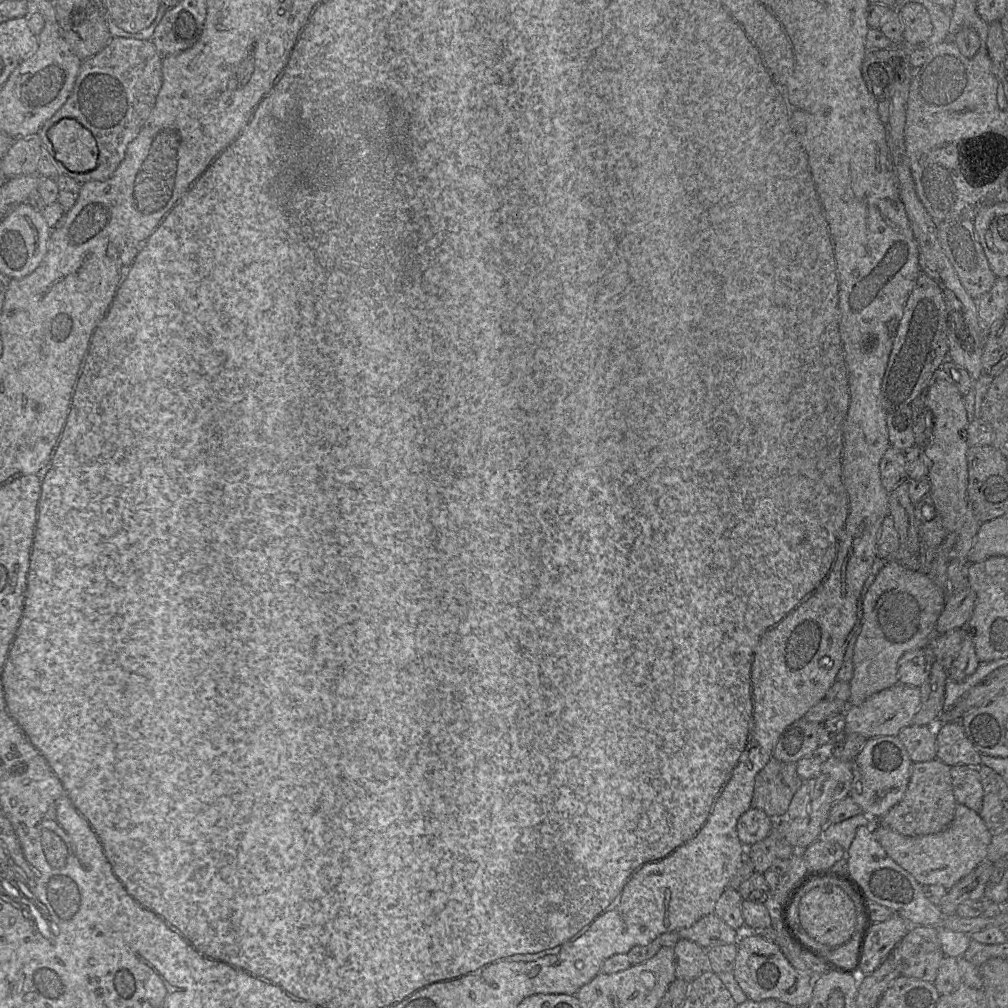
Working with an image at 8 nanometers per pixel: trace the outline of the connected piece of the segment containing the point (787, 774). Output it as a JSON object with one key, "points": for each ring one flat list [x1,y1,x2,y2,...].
{"points":[[771,758,755,777,751,807,763,810,771,818,785,816,803,782,796,769,795,762]]}

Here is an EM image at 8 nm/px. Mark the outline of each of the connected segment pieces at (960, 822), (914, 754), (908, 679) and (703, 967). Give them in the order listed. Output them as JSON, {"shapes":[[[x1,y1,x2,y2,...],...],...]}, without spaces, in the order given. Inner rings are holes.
{"shapes":[[[958,803,951,824,945,830,935,834,904,836,879,822,872,825,872,830,887,855,908,871,921,885,938,884,946,889,950,889,978,864,986,860,993,837,978,812]],[[911,724,902,729,897,737,904,745,913,763,927,762,936,759,935,726]],[[929,646,906,652,898,661,898,683,920,687,935,660]],[[680,939,673,947,675,959,675,976,691,982,702,973,711,971,707,949,697,943]]]}

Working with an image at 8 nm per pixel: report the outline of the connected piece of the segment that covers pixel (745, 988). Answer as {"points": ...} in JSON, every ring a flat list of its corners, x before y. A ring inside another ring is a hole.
{"points":[[750,931,740,933,736,945,737,955,732,973,747,999,776,999,791,1007,808,1005,813,994,814,974,801,974,790,964,774,941]]}

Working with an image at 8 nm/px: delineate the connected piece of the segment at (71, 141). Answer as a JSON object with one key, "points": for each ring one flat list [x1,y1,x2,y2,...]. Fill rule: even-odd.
{"points":[[64,118,48,131,55,157,67,170,87,173,97,165,98,146,92,133,72,118]]}

